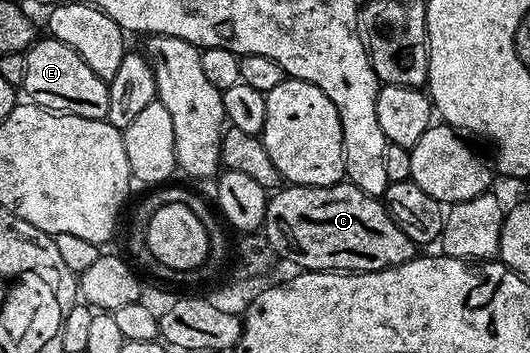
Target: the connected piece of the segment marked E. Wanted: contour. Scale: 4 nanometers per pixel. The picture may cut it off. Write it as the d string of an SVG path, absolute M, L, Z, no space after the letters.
M54 38L36 39L31 47L26 49L25 55L25 82L22 91L27 92L26 99L35 104L38 108L48 108L50 112L61 112L64 116L80 116L81 118L93 118L94 120L106 120L109 114L109 90L108 81L97 78L89 66L65 42Z

